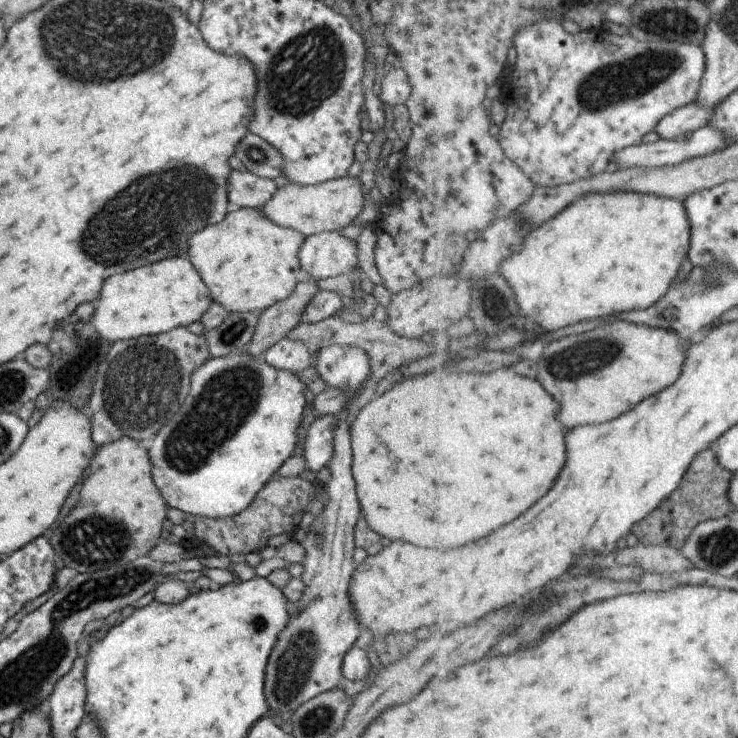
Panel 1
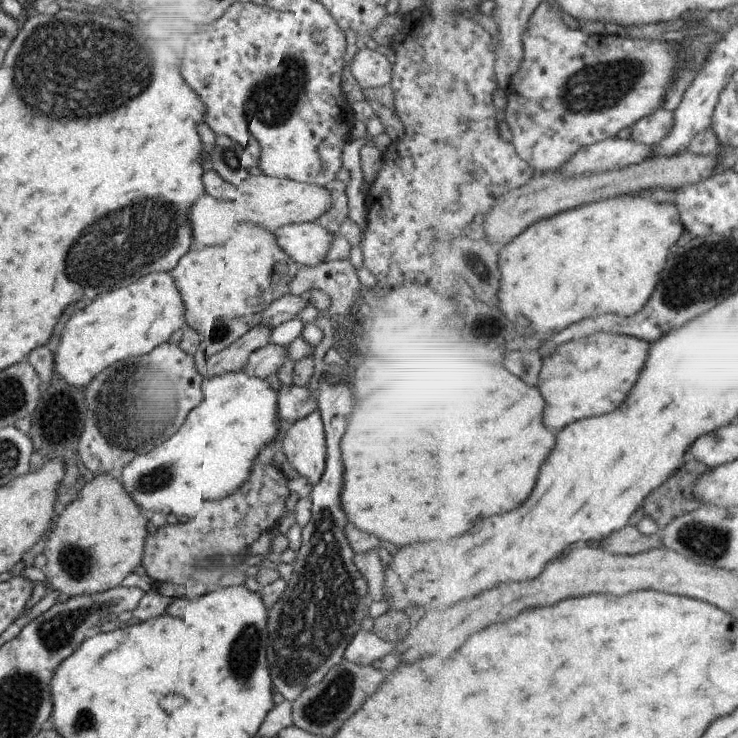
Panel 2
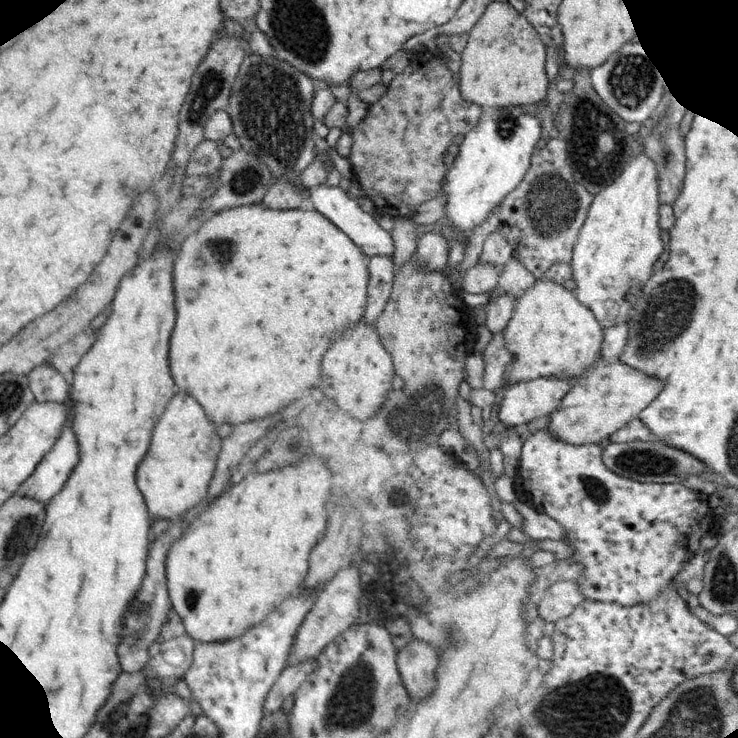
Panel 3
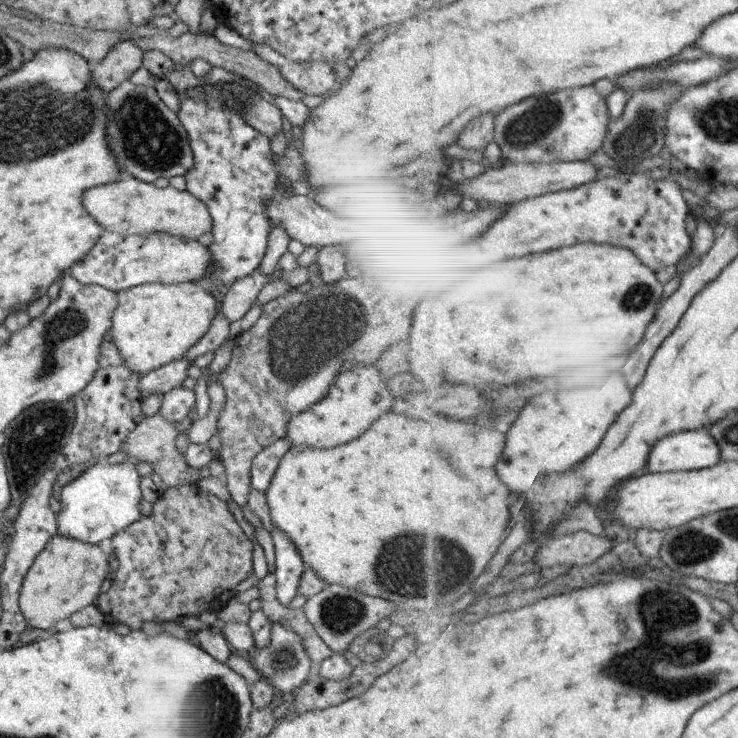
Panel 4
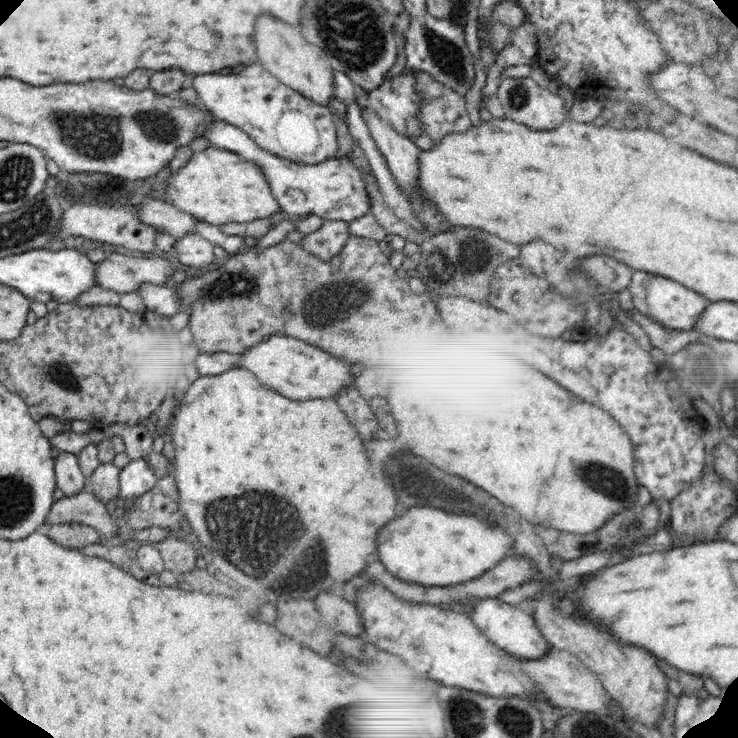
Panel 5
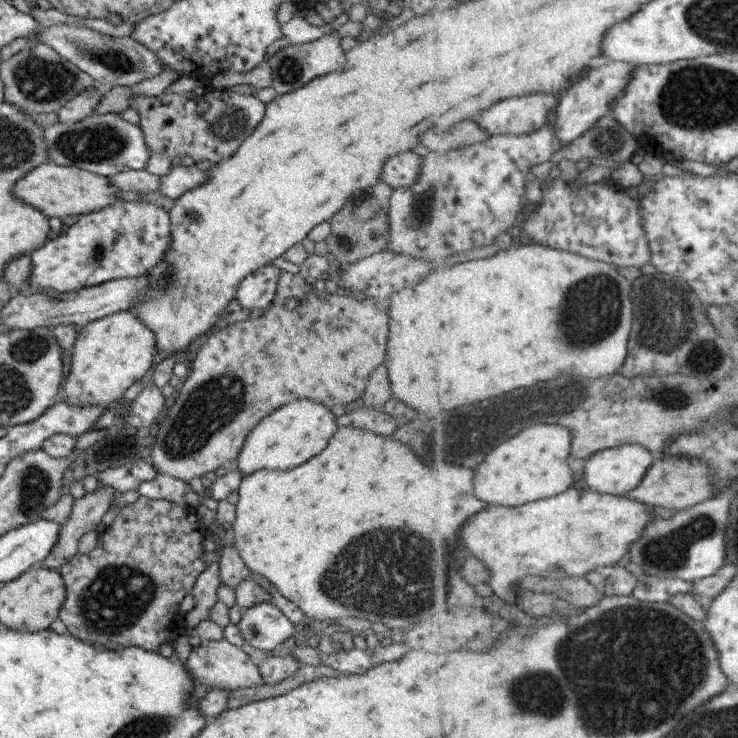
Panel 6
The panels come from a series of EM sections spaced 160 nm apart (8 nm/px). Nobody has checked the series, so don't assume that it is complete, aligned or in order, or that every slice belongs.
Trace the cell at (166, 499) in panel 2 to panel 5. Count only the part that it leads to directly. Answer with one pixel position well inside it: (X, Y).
(40, 274)

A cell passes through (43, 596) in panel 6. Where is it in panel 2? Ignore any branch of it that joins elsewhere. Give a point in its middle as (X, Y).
(99, 539)

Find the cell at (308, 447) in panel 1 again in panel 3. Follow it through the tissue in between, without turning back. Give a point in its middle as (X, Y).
(346, 213)

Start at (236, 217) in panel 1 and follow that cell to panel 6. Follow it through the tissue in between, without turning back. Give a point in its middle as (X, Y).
(109, 356)

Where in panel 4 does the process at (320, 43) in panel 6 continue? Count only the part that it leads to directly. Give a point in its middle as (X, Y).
(314, 78)

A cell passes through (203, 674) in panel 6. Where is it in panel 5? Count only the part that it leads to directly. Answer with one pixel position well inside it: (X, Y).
(69, 478)

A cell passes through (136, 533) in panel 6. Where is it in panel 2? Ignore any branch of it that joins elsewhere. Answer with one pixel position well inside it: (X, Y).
(171, 556)

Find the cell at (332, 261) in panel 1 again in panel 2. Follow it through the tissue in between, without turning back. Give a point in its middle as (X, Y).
(306, 244)

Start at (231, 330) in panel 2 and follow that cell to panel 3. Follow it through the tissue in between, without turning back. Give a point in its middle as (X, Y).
(515, 280)

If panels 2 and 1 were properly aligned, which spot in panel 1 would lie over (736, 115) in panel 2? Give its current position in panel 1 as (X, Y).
(734, 125)

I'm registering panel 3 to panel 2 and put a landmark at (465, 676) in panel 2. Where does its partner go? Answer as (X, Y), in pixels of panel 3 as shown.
(113, 160)

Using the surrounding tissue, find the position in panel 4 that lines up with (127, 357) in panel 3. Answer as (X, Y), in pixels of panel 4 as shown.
(569, 505)

